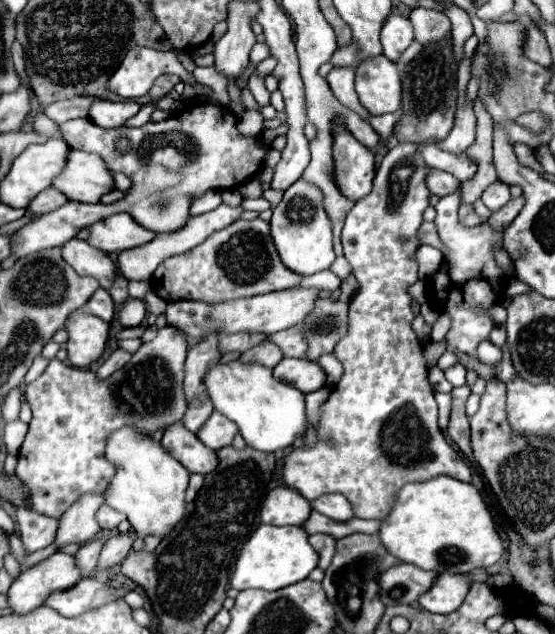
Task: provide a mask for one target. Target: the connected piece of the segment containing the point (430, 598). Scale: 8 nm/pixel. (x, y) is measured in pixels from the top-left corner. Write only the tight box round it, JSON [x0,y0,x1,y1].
[420,573,470,613]

